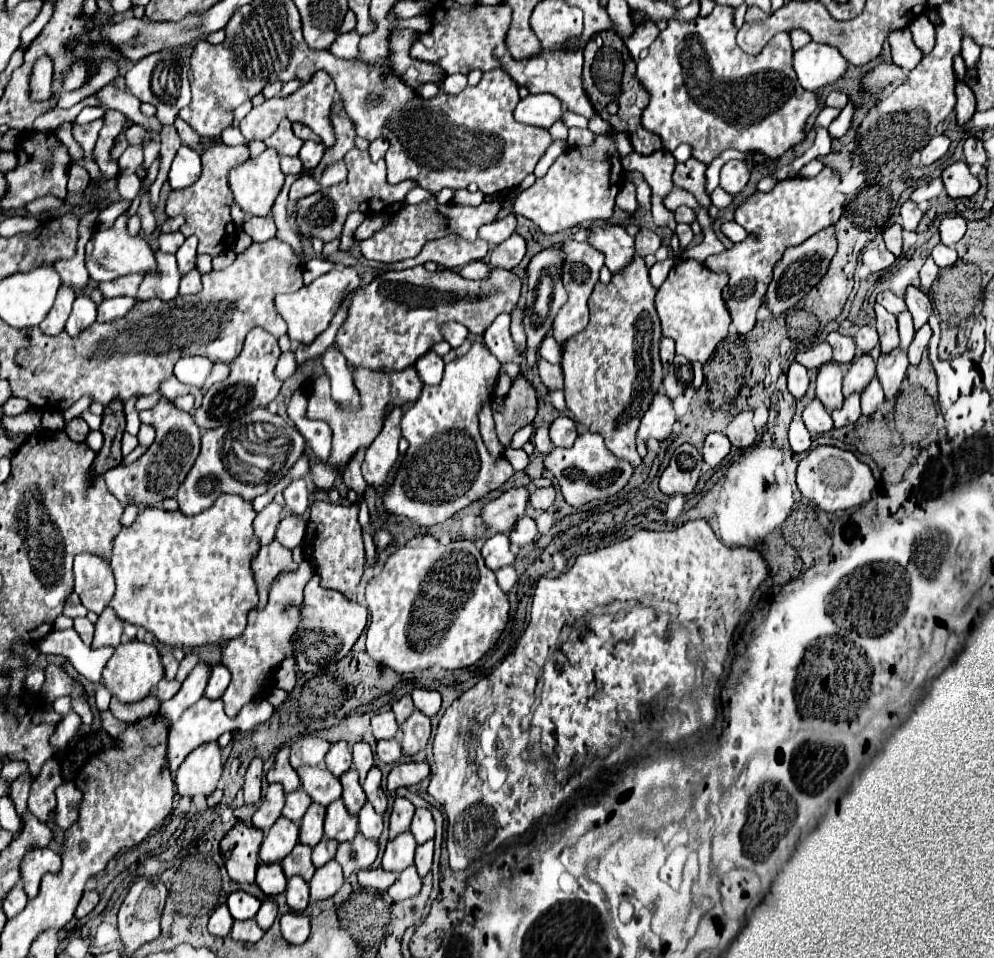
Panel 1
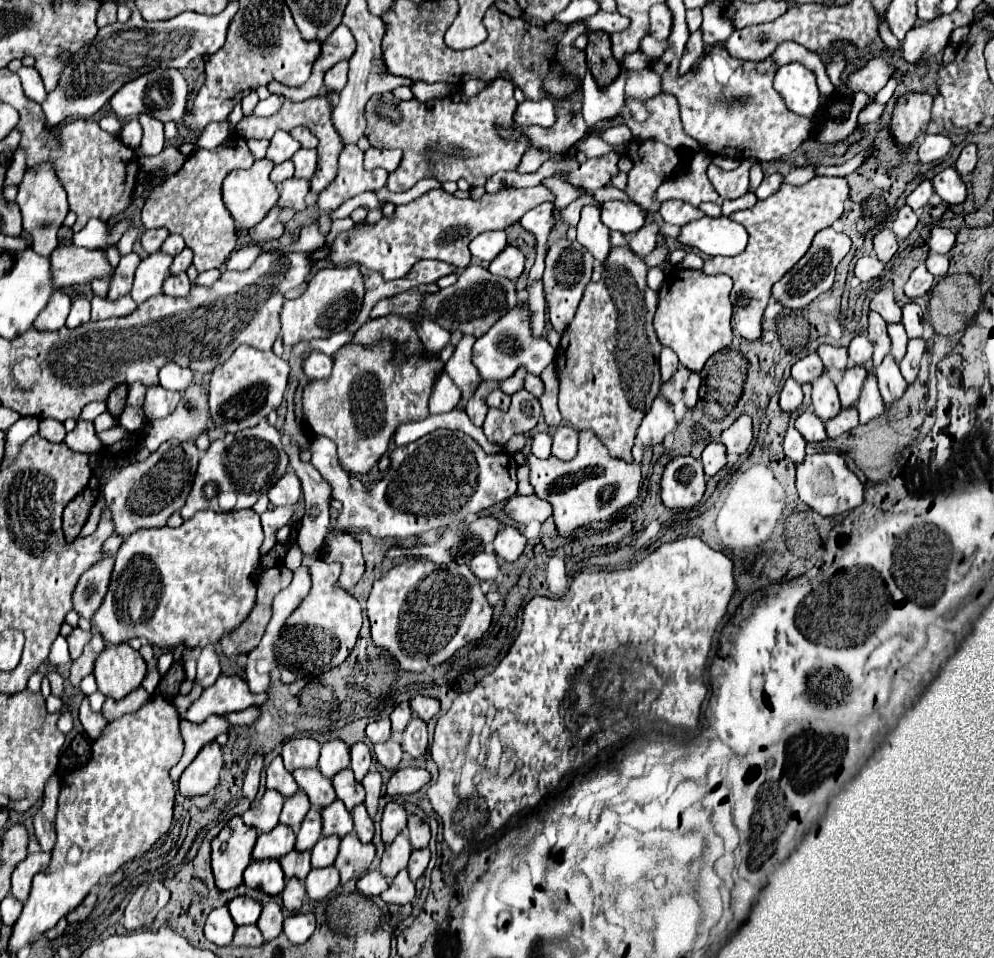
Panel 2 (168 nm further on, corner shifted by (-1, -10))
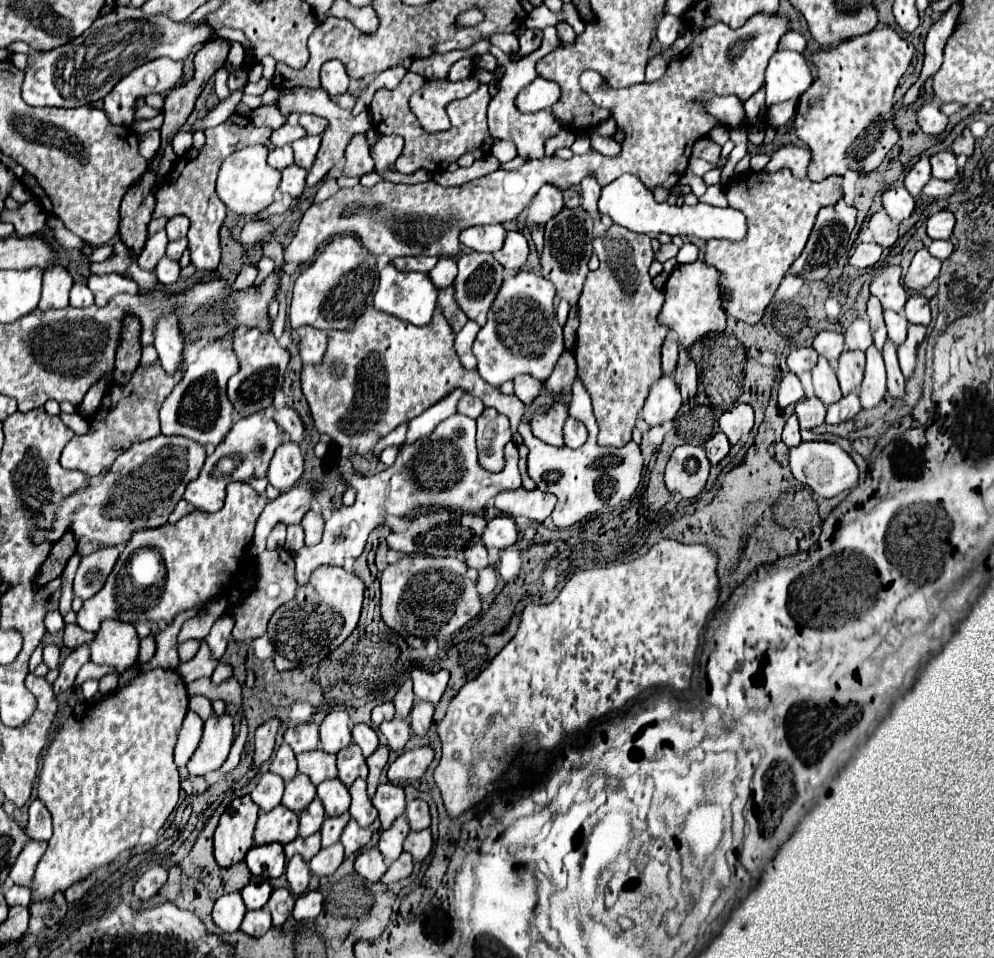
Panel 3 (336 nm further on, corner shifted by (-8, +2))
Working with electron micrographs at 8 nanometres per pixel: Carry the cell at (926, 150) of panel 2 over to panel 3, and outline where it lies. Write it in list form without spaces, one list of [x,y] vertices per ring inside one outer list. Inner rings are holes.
[[[926,100],[918,110],[918,124],[926,134],[942,134],[946,124],[948,124],[948,116],[940,112],[940,102],[934,100]]]

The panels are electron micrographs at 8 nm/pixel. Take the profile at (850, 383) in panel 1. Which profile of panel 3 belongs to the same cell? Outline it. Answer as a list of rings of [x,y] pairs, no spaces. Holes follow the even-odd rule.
[[[844,350],[840,354],[836,376],[840,382],[842,394],[850,394],[860,388],[862,376],[864,376],[864,362],[866,358],[864,358],[864,352],[860,350]]]

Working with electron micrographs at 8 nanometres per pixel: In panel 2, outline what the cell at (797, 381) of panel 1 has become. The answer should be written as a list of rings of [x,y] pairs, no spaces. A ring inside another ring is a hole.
[[[789,378],[781,390],[781,398],[779,398],[779,404],[785,412],[795,412],[803,402],[803,390],[801,390],[801,384],[797,384],[797,380]]]

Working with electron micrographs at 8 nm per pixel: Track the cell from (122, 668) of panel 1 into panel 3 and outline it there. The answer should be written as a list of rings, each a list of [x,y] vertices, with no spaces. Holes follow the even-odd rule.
[[[104,620],[90,642],[90,660],[94,664],[108,664],[126,672],[136,664],[140,638],[134,624],[120,620]]]

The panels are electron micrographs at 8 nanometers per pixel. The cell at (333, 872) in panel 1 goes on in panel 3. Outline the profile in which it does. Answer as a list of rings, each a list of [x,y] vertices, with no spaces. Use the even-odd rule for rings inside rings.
[[[336,842],[334,846],[322,848],[308,864],[310,864],[310,872],[316,876],[330,876],[338,870],[338,866],[344,860],[344,846],[340,842]]]

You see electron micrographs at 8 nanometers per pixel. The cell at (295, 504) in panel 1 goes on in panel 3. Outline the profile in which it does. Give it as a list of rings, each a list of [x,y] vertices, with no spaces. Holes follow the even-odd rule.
[[[284,442],[280,448],[276,448],[266,478],[274,488],[284,492],[298,482],[298,478],[302,476],[302,468],[304,468],[304,456],[300,446]]]

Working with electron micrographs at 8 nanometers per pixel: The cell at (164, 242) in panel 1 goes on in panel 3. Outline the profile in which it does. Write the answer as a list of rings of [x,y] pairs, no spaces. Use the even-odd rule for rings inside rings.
[[[174,216],[168,220],[166,224],[166,232],[168,232],[168,240],[178,240],[178,238],[186,238],[188,234],[188,218],[186,216]]]

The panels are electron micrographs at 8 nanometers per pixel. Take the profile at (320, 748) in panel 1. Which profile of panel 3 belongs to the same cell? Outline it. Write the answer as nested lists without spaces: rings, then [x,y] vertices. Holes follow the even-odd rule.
[[[306,722],[306,724],[298,724],[298,726],[290,726],[284,732],[284,740],[292,746],[294,754],[300,752],[310,752],[318,748],[318,724],[314,722]]]

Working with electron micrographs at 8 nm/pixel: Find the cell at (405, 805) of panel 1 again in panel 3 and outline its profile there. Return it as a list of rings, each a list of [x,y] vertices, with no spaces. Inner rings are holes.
[[[380,784],[376,794],[372,796],[372,804],[378,810],[378,818],[382,822],[382,828],[390,828],[392,822],[404,814],[406,800],[404,800],[404,790],[398,784]]]

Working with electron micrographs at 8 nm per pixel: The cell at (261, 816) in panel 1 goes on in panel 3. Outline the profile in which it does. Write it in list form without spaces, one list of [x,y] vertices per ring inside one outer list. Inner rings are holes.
[[[264,772],[256,788],[250,792],[250,796],[260,806],[262,812],[268,812],[280,804],[282,792],[284,792],[284,780],[272,772]]]

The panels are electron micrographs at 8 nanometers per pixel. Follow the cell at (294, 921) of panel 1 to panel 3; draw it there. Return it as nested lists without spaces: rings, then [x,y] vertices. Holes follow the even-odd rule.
[[[308,890],[308,892],[304,892],[302,896],[296,898],[292,916],[294,916],[294,920],[302,922],[302,920],[308,920],[308,918],[316,918],[320,912],[322,912],[320,890]]]

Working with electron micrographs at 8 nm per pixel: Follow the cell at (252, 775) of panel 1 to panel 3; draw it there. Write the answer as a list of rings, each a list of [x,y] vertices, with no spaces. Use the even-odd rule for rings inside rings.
[[[272,718],[272,720],[264,722],[262,726],[258,726],[256,736],[254,736],[254,762],[256,762],[256,766],[262,766],[272,756],[278,726],[280,726],[278,718]]]

